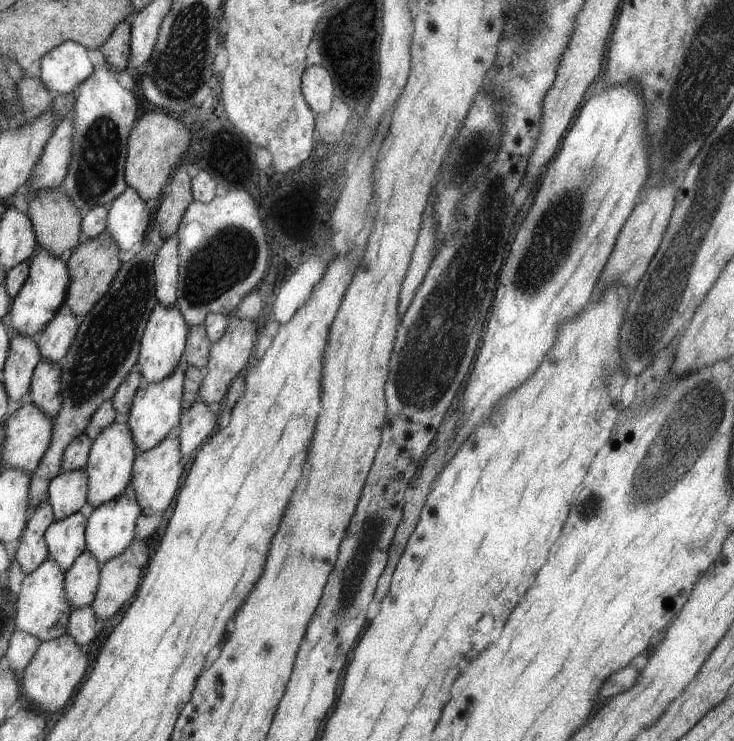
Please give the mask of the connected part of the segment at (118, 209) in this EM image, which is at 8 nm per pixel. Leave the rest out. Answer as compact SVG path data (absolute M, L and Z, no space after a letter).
M129 187L123 195L110 204L106 231L119 248L129 251L134 244L142 242L150 224L150 206L134 188Z

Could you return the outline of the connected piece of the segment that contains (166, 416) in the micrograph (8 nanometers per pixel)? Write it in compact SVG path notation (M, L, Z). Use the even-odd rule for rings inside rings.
M181 364L166 380L156 384L143 384L136 392L128 414L128 428L131 428L132 440L135 440L138 452L146 452L160 445L168 437L172 428L179 426L183 414L184 365Z

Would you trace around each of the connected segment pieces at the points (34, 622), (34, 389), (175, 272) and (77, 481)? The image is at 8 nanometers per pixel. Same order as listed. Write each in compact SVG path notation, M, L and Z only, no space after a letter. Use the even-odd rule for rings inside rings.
M48 558L35 572L26 575L22 582L22 590L18 594L14 616L19 631L34 636L40 642L56 640L67 634L68 620L71 619L73 610L68 602L67 592L64 592L64 574L60 565Z
M41 360L31 379L32 404L38 406L50 420L53 420L62 408L62 370L60 366L48 360Z
M179 240L163 241L155 258L156 298L162 306L170 308L178 299L179 283Z
M85 469L78 471L61 471L56 479L51 481L47 492L51 508L54 510L55 521L64 520L86 504L88 500L88 475Z

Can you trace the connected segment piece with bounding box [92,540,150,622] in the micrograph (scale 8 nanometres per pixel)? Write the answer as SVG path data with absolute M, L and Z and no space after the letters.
M134 540L126 552L101 566L99 591L92 604L96 618L108 621L135 598L148 558L148 542Z

